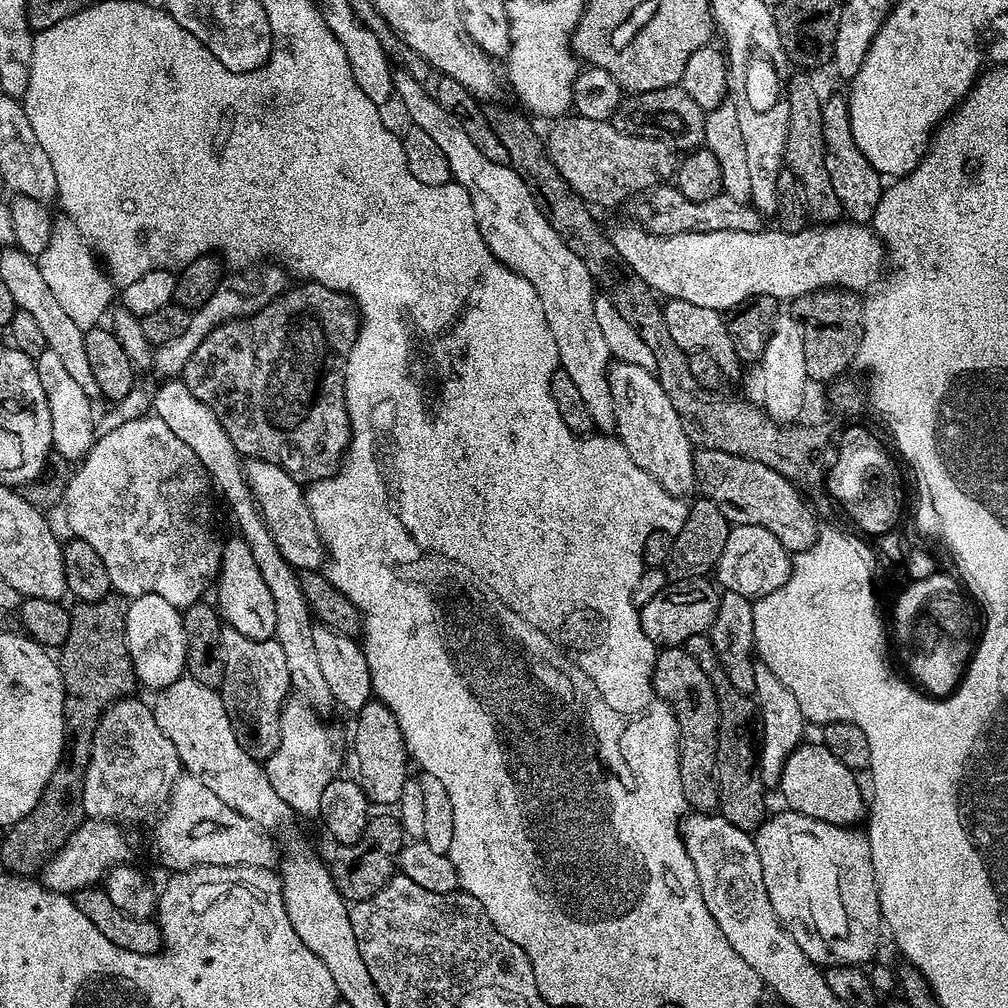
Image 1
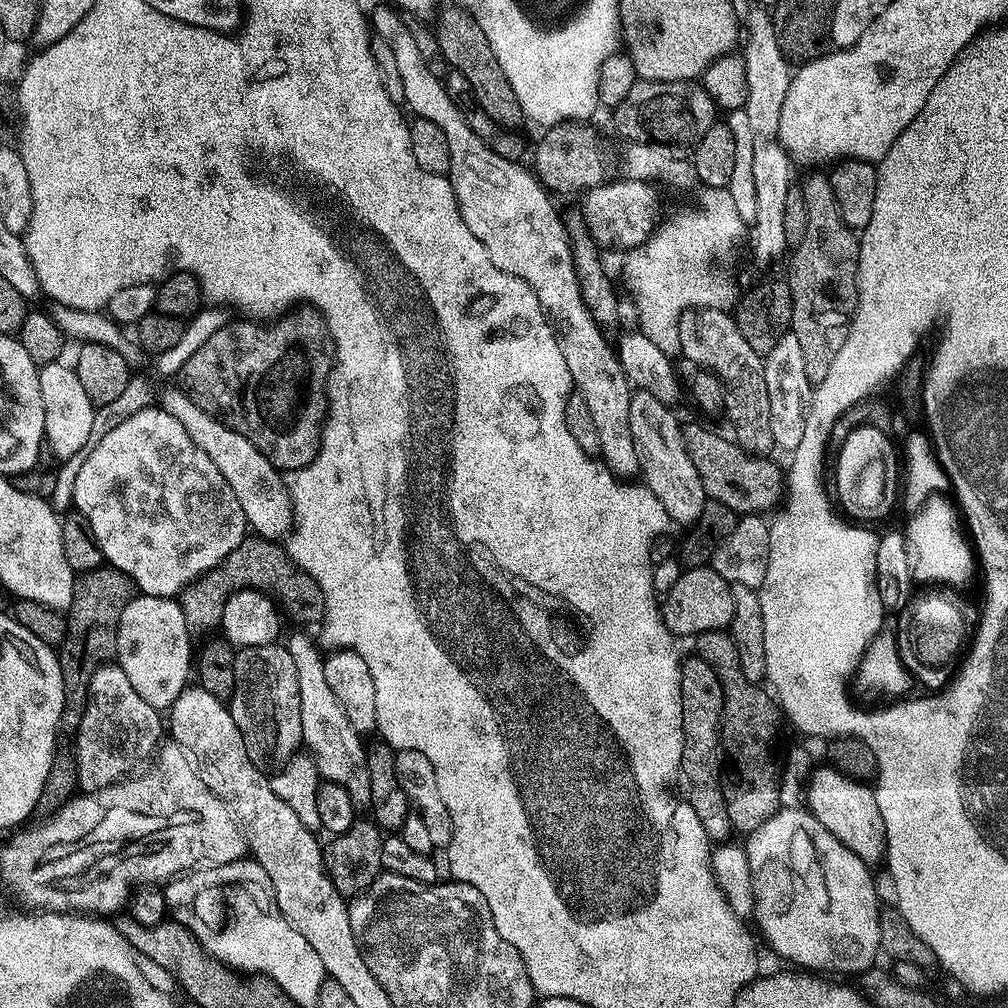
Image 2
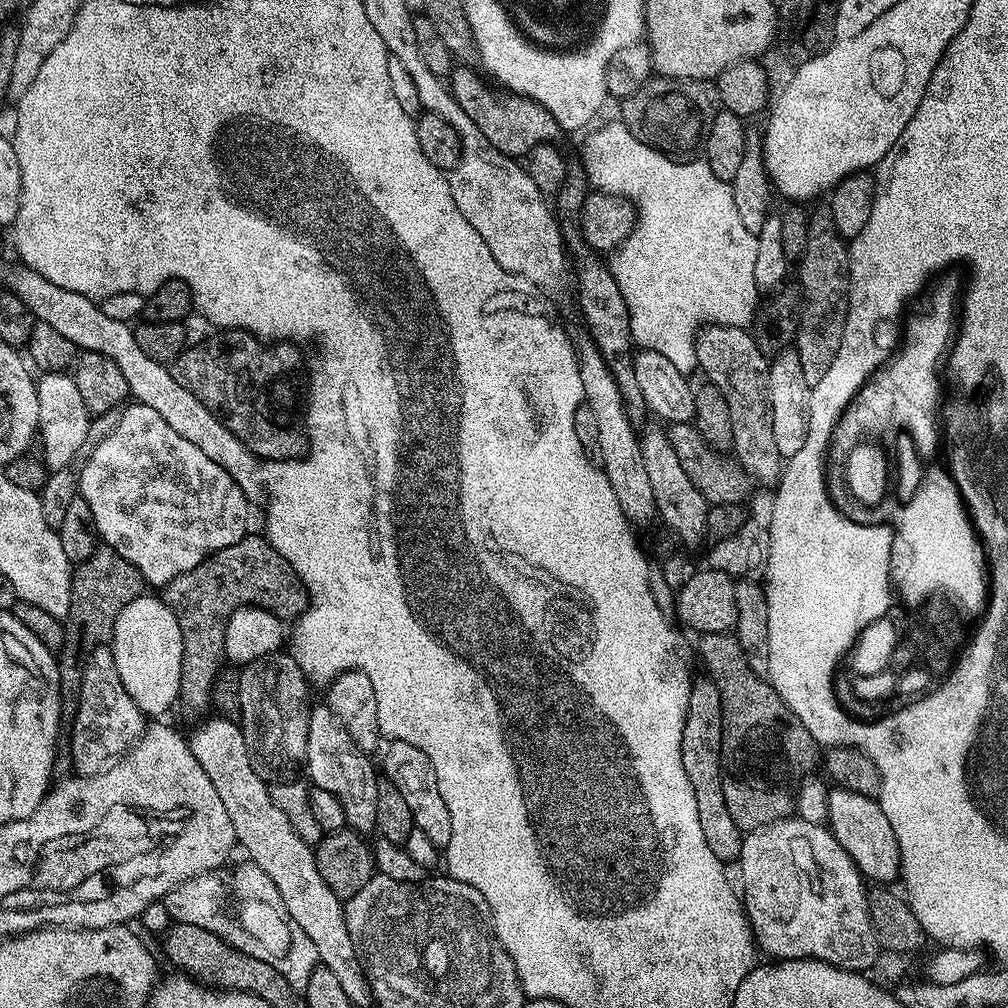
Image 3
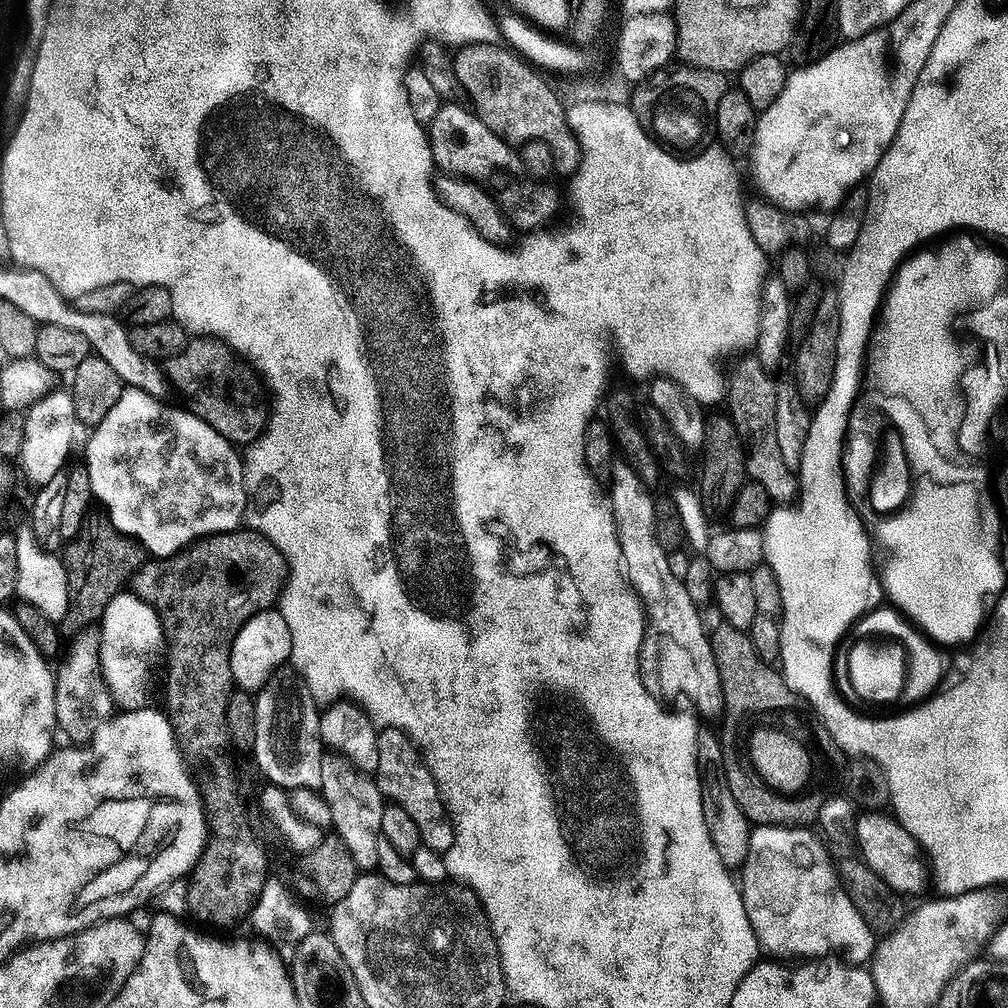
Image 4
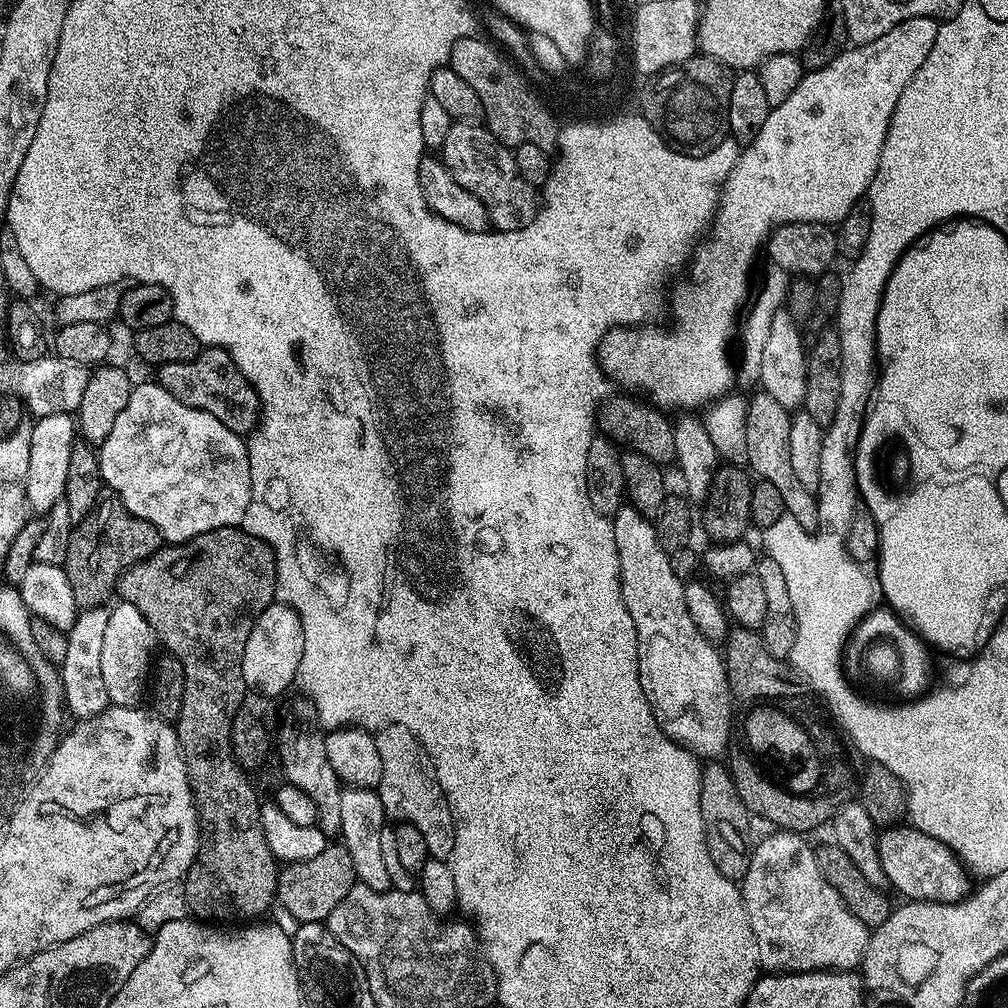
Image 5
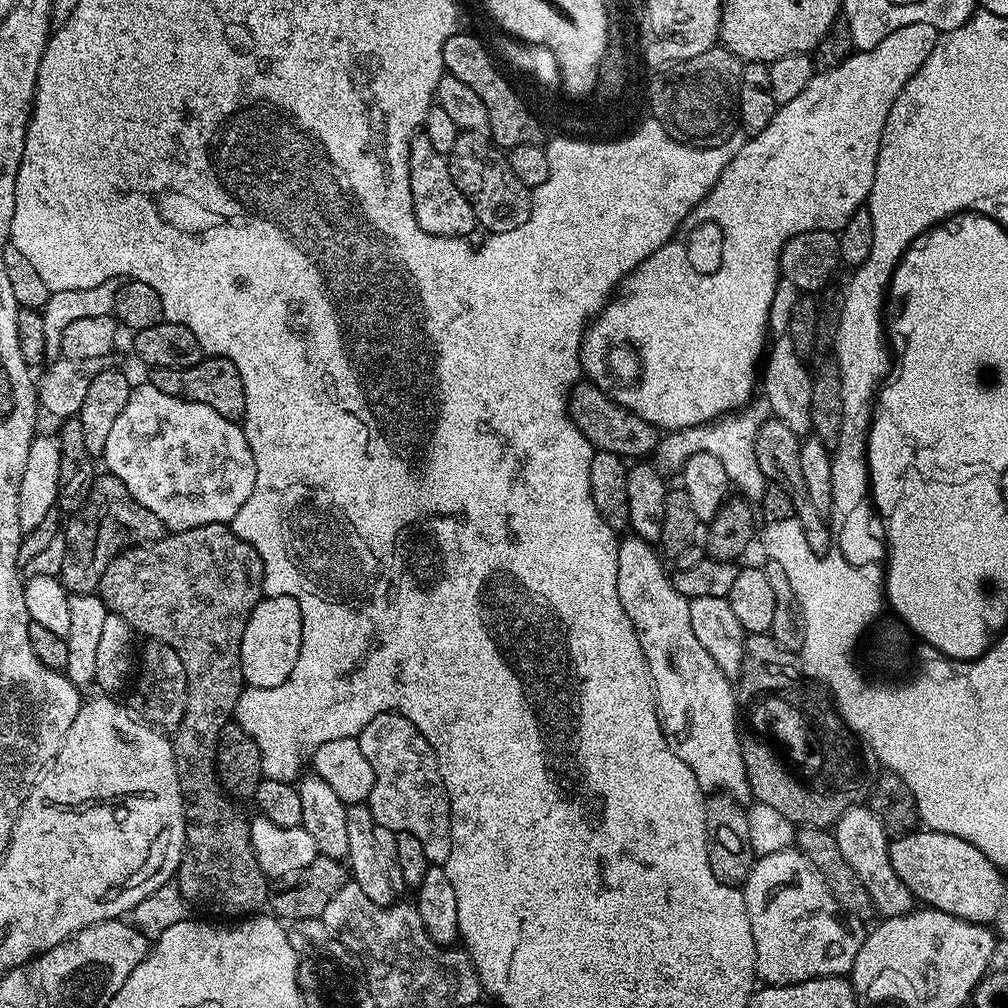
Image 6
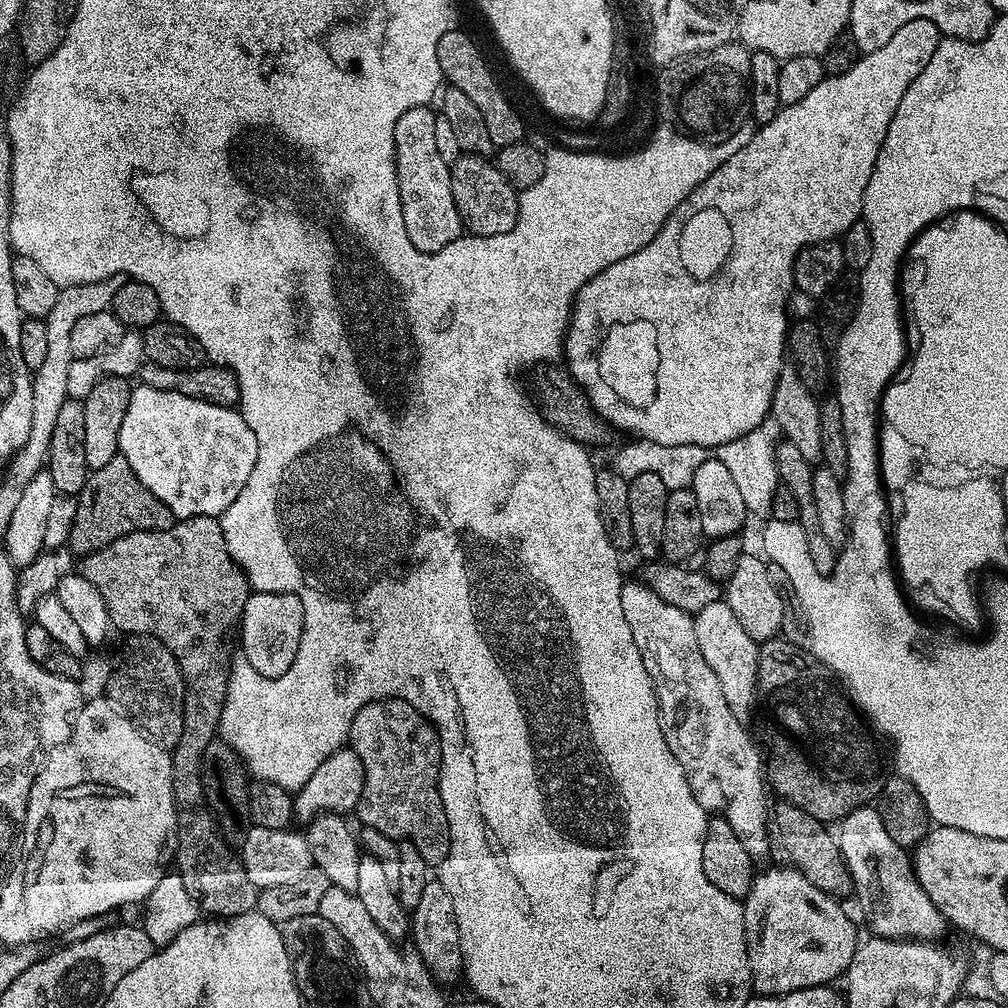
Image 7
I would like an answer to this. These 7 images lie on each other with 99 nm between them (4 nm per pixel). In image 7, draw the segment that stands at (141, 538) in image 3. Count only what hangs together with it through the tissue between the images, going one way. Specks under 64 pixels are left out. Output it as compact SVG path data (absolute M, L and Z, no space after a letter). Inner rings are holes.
M136 386L132 390L130 406L126 406L126 418L122 418L119 455L124 457L130 470L134 470L138 482L142 482L142 486L146 490L150 490L150 494L154 494L154 498L162 501L172 511L176 520L189 520L195 516L219 517L221 514L227 513L230 502L234 502L238 498L242 486L246 486L246 482L250 478L250 470L254 470L254 462L258 462L258 438L254 438L254 430L250 430L250 426L246 426L244 416L235 407L227 408L198 398L186 398L186 394Z

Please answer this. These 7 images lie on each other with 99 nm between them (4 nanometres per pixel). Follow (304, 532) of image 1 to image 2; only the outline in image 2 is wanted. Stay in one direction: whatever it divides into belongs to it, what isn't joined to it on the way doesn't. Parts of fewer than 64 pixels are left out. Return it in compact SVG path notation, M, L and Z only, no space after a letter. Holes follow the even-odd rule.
M183 390L166 393L162 406L166 414L174 414L174 418L186 426L186 434L190 434L194 446L201 448L206 458L218 466L222 478L230 482L230 490L234 490L234 498L238 498L238 506L242 506L246 514L249 529L262 540L283 541L294 528L292 493L288 491L285 477L280 477L283 475L256 449L254 442L242 438L242 434L230 430L220 420L215 420Z

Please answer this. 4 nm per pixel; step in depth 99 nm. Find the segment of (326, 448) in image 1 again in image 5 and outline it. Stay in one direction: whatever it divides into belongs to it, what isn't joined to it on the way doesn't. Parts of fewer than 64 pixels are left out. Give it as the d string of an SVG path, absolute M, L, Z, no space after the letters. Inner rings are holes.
M201 347L199 354L192 360L161 364L158 372L159 384L174 394L178 402L194 410L214 414L214 418L218 418L226 430L239 436L247 437L256 431L262 415L260 399L225 348Z

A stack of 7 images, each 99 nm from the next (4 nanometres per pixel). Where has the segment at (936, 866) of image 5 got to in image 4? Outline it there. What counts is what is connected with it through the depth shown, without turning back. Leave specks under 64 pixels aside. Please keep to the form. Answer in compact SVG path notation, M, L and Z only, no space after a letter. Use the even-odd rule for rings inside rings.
M861 811L854 820L855 832L856 844L861 852L859 855L864 863L870 866L870 870L874 870L874 874L878 874L878 878L882 878L882 882L889 884L893 892L897 894L916 892L923 886L924 880L926 884L926 864L921 859L920 845L887 811Z

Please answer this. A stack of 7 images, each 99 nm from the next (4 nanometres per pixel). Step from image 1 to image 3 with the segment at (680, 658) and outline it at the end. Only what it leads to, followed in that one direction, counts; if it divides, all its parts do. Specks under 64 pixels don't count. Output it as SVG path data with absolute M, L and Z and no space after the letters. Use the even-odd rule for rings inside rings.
M710 678L692 680L692 689L686 710L686 722L682 730L682 766L690 786L694 790L694 802L698 802L698 823L706 838L706 846L714 850L714 858L725 862L736 862L742 850L742 835L739 826L726 810L725 795L722 794L720 751L722 750L722 698L718 686Z

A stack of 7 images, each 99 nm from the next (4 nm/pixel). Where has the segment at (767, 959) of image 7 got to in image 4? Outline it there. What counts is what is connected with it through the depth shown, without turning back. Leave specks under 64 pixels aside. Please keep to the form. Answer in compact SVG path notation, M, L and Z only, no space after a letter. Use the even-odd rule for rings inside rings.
M804 826L753 827L750 850L742 865L744 880L740 897L746 906L746 918L754 926L761 949L772 958L843 958L849 964L864 966L871 961L878 943L872 928L866 926L862 914L854 906L847 888L842 886L837 861L832 861L828 848Z

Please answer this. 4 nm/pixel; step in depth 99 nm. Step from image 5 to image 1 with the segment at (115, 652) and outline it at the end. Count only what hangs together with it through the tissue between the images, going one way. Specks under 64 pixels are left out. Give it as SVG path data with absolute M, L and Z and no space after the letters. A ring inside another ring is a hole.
M158 594L137 596L129 603L126 614L126 642L137 681L151 690L170 686L185 675L186 634L181 609L170 606Z

